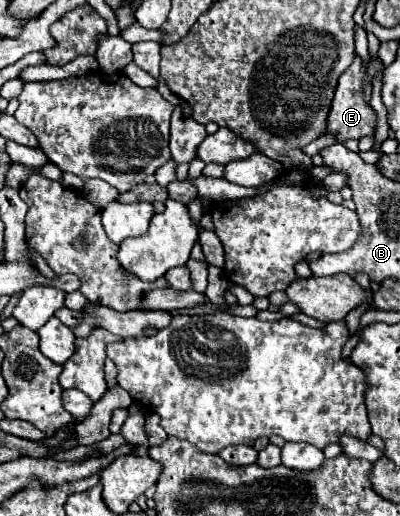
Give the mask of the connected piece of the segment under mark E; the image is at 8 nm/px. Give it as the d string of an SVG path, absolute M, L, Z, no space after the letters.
M358 54L354 56L354 62L350 64L350 68L346 72L342 72L338 78L338 86L336 86L334 100L332 100L328 118L326 118L326 132L324 134L334 134L336 142L348 142L352 138L360 140L364 136L374 136L378 114L370 106L370 102L364 100L364 78L370 76L370 80L374 82L378 78L378 72L382 72L382 70L384 70L384 64L378 56L370 56L368 62L364 62Z

